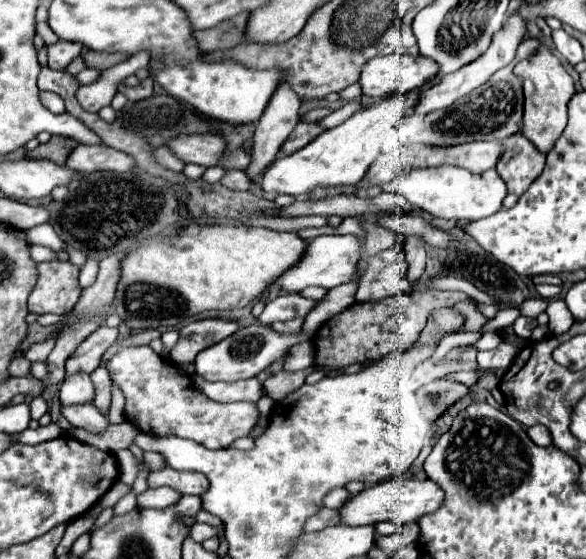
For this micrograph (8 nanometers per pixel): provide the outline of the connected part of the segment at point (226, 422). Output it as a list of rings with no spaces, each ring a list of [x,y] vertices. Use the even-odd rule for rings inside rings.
[[[149,345],[125,347],[107,363],[111,379],[125,395],[125,419],[141,433],[167,437],[177,435],[193,439],[207,449],[225,449],[235,439],[247,437],[257,423],[255,403],[215,403],[193,387],[191,375],[187,377],[175,363],[161,359]]]

